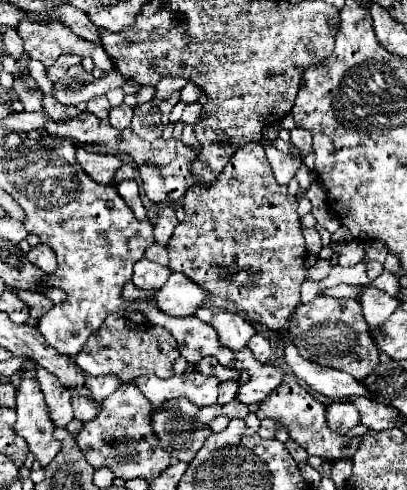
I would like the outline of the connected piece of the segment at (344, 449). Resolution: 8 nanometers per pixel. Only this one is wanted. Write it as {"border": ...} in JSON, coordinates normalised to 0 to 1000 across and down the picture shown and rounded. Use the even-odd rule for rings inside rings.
{"border":[[[693,780],[683,788],[683,800],[673,800],[673,808],[663,808],[663,816],[649,816],[639,824],[634,853],[683,853],[683,857],[693,857],[703,865],[703,878],[708,878],[717,898],[747,902],[742,910],[762,931],[786,931],[806,943],[821,943],[821,939],[835,939],[835,935],[865,939],[870,922],[880,918],[880,906],[889,898],[885,890],[870,890],[860,902],[850,902],[850,890],[816,882],[806,873],[806,861],[801,861],[801,829],[791,820],[781,820],[752,792],[742,792],[727,780]]]}

